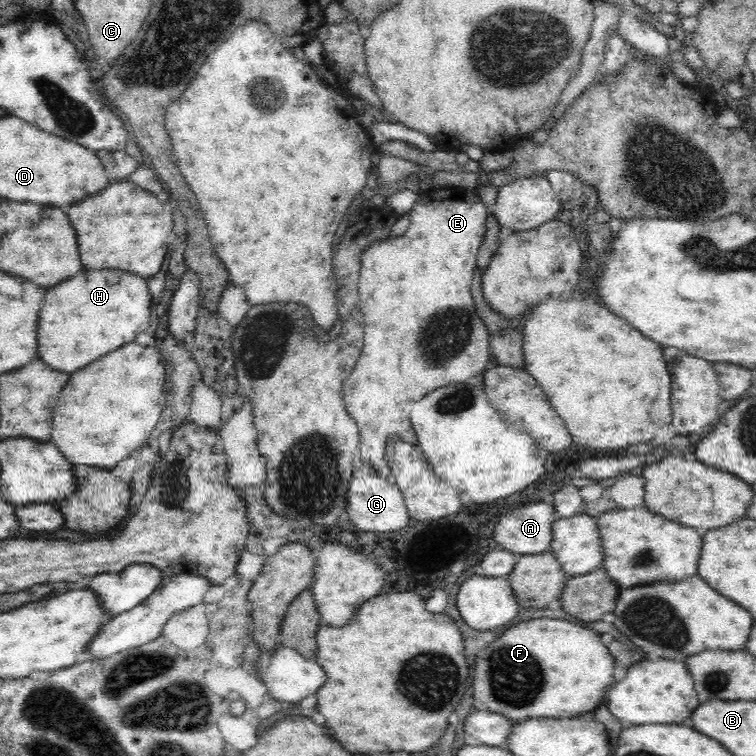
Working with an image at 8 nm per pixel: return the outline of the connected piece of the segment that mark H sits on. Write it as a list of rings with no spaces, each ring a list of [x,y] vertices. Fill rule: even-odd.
[[[82,270],[44,296],[38,324],[40,358],[60,372],[76,372],[110,350],[132,342],[150,322],[153,296],[147,279],[124,270]]]

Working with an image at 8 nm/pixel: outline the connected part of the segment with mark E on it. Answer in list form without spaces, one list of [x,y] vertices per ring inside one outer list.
[[[472,187],[442,188],[441,202],[428,202],[434,196],[420,196],[409,212],[410,228],[396,240],[372,241],[361,254],[359,297],[364,312],[364,350],[348,380],[344,380],[344,400],[350,416],[360,429],[360,455],[379,477],[392,480],[385,459],[387,440],[392,435],[418,444],[408,410],[410,402],[424,398],[436,388],[468,382],[486,370],[490,360],[489,333],[478,316],[470,284],[477,266],[477,254],[486,234],[488,206]]]

